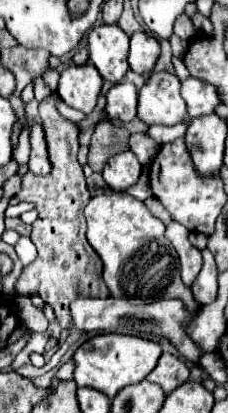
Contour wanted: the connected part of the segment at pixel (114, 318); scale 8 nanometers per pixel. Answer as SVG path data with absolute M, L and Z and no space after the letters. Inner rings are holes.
M75 299L71 301L71 321L73 327L81 331L115 331L115 333L127 333L127 335L147 335L147 337L163 337L169 343L175 345L175 349L189 359L191 363L197 363L203 351L187 337L185 333L185 323L193 315L187 313L185 305L179 299L157 299L155 303L147 305L131 305L127 299Z

